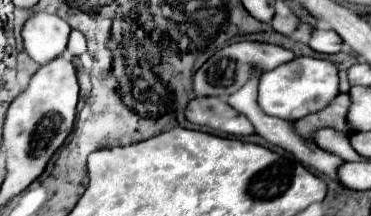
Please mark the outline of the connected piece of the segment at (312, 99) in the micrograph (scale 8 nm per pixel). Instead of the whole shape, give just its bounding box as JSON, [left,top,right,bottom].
[258,57,340,121]

